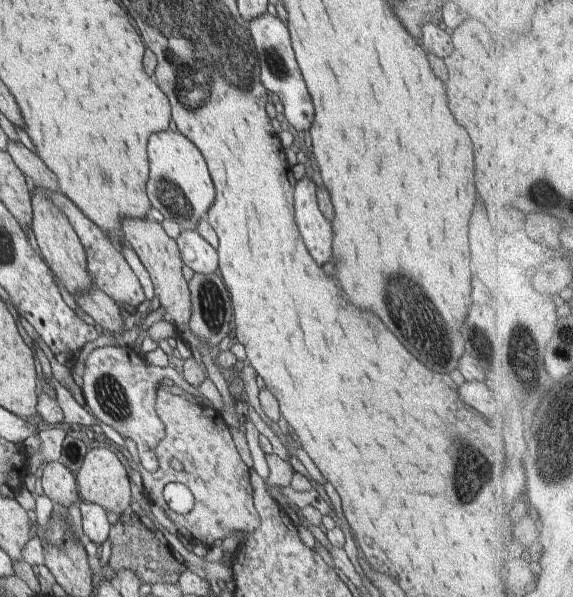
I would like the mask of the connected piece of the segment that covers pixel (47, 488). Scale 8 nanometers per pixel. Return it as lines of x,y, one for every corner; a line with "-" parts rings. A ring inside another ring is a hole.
60,461
46,465
41,478
45,495
54,503
69,508
81,502
75,475

